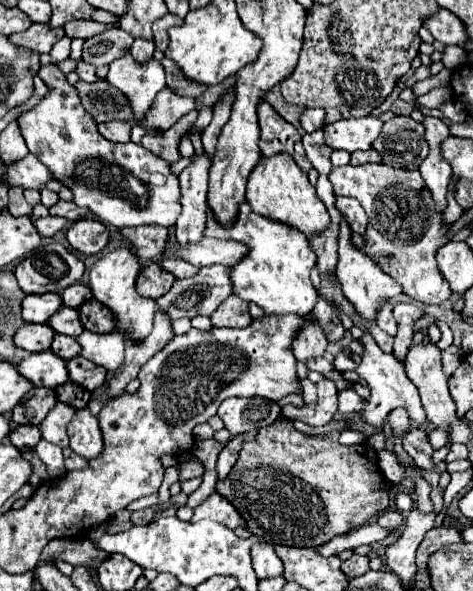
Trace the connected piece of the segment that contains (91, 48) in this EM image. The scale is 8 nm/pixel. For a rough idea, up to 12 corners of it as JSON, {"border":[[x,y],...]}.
{"border":[[111,29],[85,41],[83,61],[109,65],[131,49],[131,35]]}

